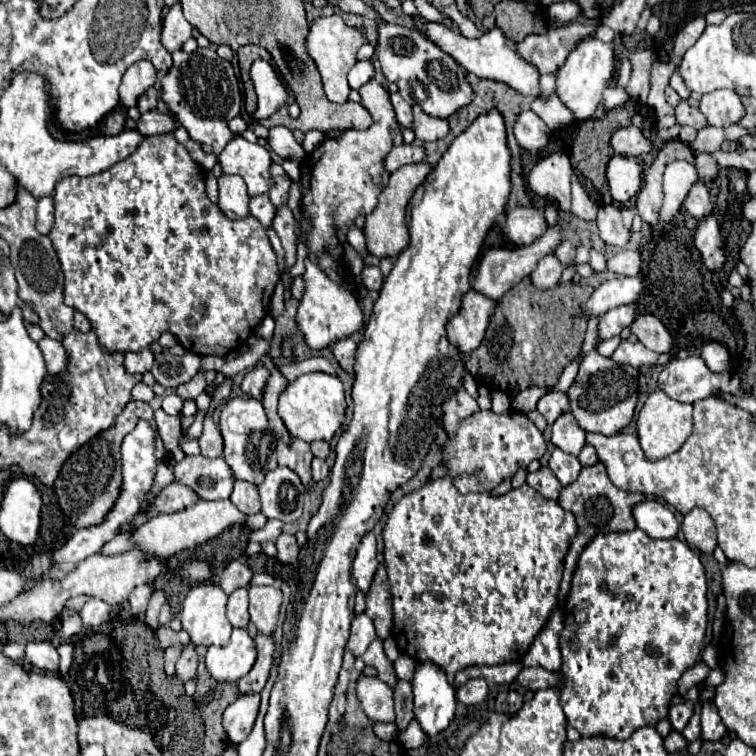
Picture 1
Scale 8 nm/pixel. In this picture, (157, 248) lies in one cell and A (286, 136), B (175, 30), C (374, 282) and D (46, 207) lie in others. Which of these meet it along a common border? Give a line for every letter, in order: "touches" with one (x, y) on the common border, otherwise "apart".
A: apart
B: apart
C: apart
D: touches (54, 216)

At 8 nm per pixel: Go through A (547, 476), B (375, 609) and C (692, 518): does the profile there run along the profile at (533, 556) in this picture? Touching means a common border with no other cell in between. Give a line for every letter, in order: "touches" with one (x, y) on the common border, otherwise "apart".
A: touches (539, 492)
B: touches (390, 597)
C: apart

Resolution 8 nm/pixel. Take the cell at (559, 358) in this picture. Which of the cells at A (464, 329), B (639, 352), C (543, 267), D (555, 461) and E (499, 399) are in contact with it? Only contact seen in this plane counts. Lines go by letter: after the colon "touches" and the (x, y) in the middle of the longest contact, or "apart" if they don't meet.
A: touches (484, 332)
B: apart
C: touches (541, 287)
D: apart
E: touches (502, 390)

